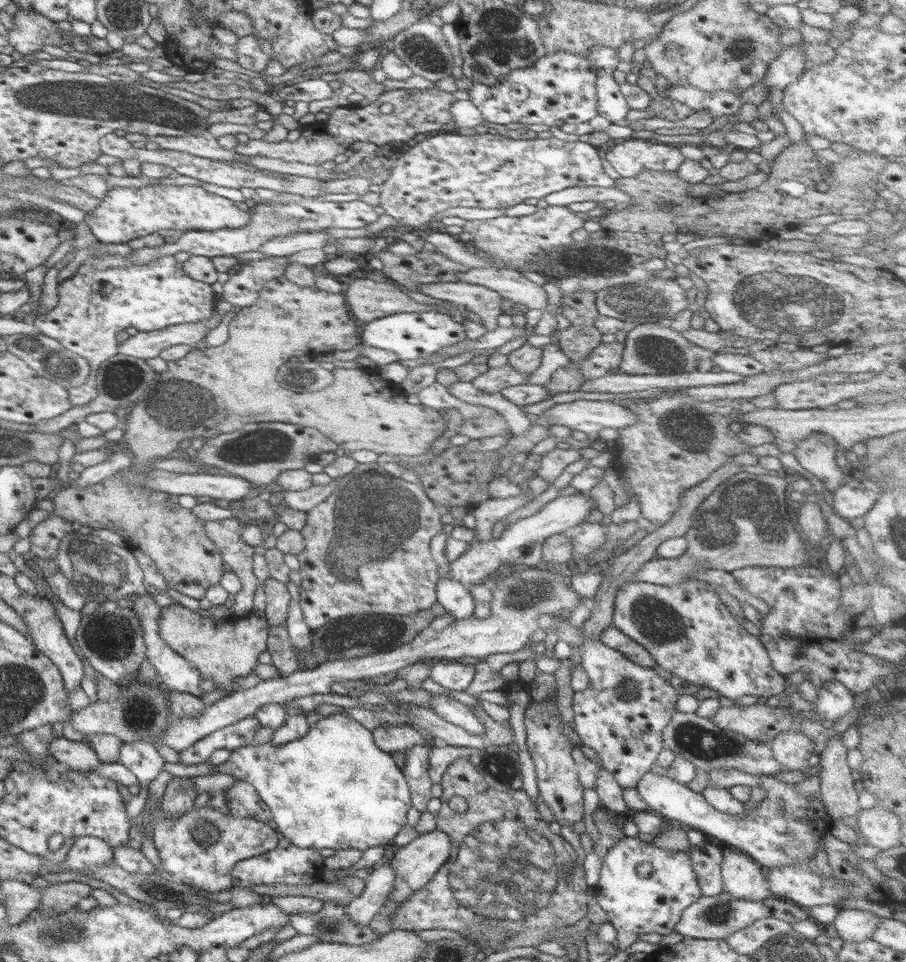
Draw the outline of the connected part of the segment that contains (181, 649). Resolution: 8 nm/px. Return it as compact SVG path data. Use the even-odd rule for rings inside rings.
M171 599L167 607L161 607L157 626L163 642L181 658L195 665L201 680L211 678L213 689L223 687L227 692L236 690L236 678L253 672L258 663L258 654L266 650L268 624L254 610L249 617L229 624L211 616L202 617Z

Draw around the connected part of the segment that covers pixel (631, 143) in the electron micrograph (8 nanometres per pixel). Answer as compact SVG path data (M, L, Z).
M626 138L623 142L615 144L607 152L605 159L621 178L633 178L643 170L675 173L684 157L675 144Z

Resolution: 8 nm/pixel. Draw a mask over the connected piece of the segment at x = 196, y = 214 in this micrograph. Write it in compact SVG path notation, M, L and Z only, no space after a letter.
M145 185L139 188L113 187L107 190L106 194L93 210L87 211L83 218L89 227L91 234L98 243L113 245L129 242L136 238L156 234L157 230L171 228L171 230L193 230L193 231L212 231L212 230L236 230L249 221L249 213L238 209L231 200L207 192L199 186L173 186L173 185Z

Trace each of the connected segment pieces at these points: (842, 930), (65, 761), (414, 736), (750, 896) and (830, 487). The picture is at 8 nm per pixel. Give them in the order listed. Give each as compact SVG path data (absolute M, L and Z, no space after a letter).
M840 909L832 920L833 930L845 943L859 943L871 938L881 918L869 910Z
M63 737L54 738L47 751L56 759L59 766L76 773L84 773L100 766L96 753L82 742L71 742Z
M406 724L376 727L372 732L374 746L386 754L405 752L413 746L424 746L428 738Z
M722 846L722 860L720 865L722 890L729 893L730 898L749 901L760 901L771 897L767 889L764 869L756 864L751 858L731 846Z
M813 432L809 434L807 438L803 440L795 440L796 448L791 450L794 458L799 463L801 468L804 468L807 472L810 472L819 478L825 486L824 492L832 494L834 490L840 485L839 483L843 480L844 470L840 469L835 463L835 445L836 441L829 436L829 434L823 434L823 432Z

